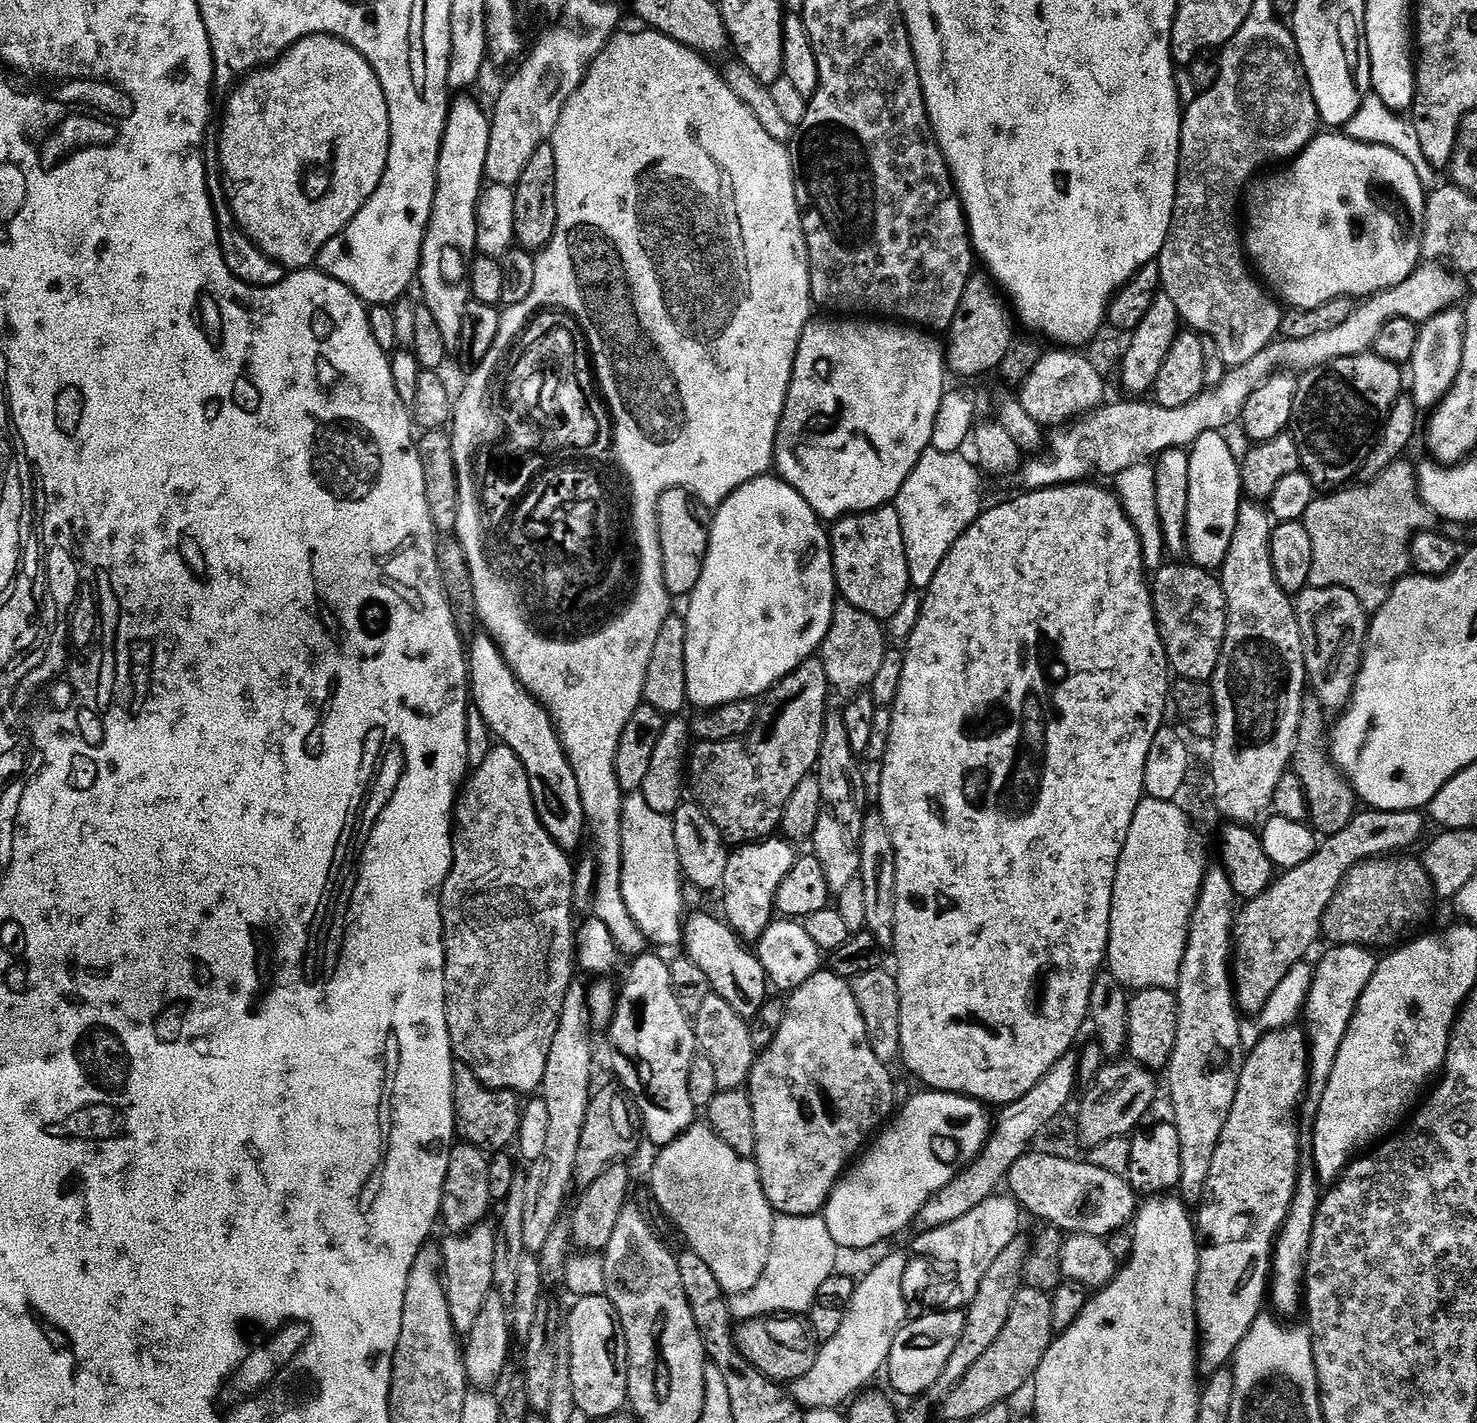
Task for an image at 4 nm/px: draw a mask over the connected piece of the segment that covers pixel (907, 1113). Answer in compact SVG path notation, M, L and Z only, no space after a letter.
M920 1091L924 1092L918 1093L905 1108L903 1105L895 1113L891 1123L871 1141L870 1146L876 1149L876 1152L869 1147L845 1171L832 1191L828 1205L823 1210L822 1219L828 1227L827 1235L836 1244L837 1249L872 1248L875 1244L906 1231L911 1224L915 1225L919 1221L924 1209L945 1188L949 1188L957 1176L983 1152L986 1140L985 1137L980 1137L980 1120L976 1116L968 1116L968 1112L978 1108L977 1101L954 1092Z

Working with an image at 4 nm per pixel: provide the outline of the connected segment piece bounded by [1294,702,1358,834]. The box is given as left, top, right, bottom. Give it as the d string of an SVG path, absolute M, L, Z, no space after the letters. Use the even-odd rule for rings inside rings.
M1305 703L1299 717L1301 720L1298 720L1294 775L1300 779L1304 787L1311 823L1321 833L1324 831L1324 834L1331 834L1342 830L1352 821L1358 811L1358 797L1348 777L1337 768L1336 761L1330 755L1330 740L1326 735L1326 728L1324 732L1324 716L1326 717L1325 709L1321 708L1319 703Z

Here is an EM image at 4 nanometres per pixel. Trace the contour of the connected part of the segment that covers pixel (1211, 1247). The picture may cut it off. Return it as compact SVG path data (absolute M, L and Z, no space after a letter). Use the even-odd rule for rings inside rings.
M1293 1030L1269 1031L1261 1035L1261 1040L1256 1045L1251 1045L1247 1053L1244 1068L1241 1070L1240 1081L1238 1082L1237 1097L1234 1098L1233 1108L1230 1110L1226 1120L1225 1129L1222 1130L1217 1150L1214 1151L1214 1158L1210 1164L1210 1174L1207 1188L1204 1189L1200 1216L1198 1212L1198 1232L1202 1237L1202 1247L1200 1249L1200 1273L1196 1279L1196 1322L1198 1325L1198 1364L1201 1369L1205 1368L1205 1373L1211 1374L1229 1363L1235 1357L1236 1348L1247 1332L1254 1326L1256 1321L1261 1319L1264 1304L1266 1308L1266 1297L1270 1292L1270 1277L1272 1274L1272 1253L1277 1235L1281 1227L1288 1218L1288 1212L1292 1209L1292 1203L1296 1198L1296 1186L1300 1179L1300 1128L1296 1125L1296 1111L1300 1108L1300 1099L1304 1092L1310 1088L1310 1048L1306 1043L1306 1036L1303 1031L1292 1032Z

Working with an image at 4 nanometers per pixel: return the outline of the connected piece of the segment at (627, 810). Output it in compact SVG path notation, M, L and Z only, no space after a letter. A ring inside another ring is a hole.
M629 793L624 802L624 818L628 829L624 835L624 874L622 892L636 925L656 944L672 948L686 936L684 920L685 877L676 880L679 852L672 852L672 840L677 840L676 827L669 815L650 808L644 794Z

